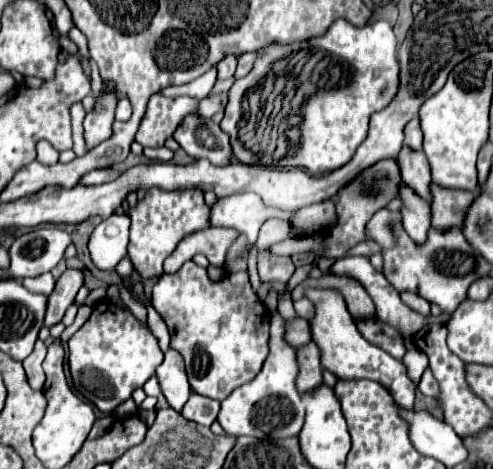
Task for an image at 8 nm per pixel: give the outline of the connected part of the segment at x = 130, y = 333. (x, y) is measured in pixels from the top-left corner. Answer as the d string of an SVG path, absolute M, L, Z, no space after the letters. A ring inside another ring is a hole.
M102 300L92 308L84 326L68 340L68 366L72 384L86 400L100 412L110 414L118 404L128 400L136 388L154 374L164 354L158 340L142 326L130 310L118 306L114 300Z

